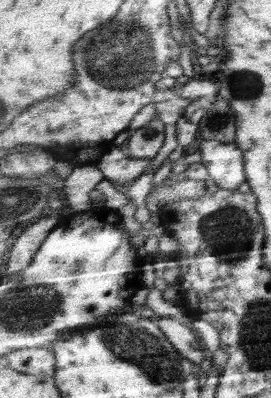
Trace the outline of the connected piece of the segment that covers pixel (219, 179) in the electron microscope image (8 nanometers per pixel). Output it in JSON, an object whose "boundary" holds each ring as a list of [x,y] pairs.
{"boundary":[[[205,140],[200,150],[203,154],[202,163],[207,165],[213,177],[213,185],[238,190],[243,183],[248,182],[245,151],[239,143]]]}

